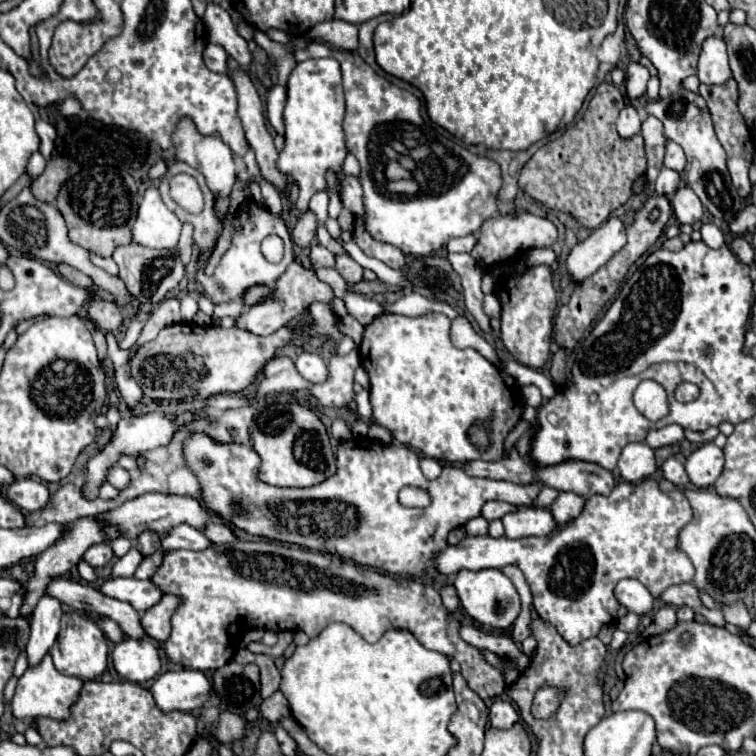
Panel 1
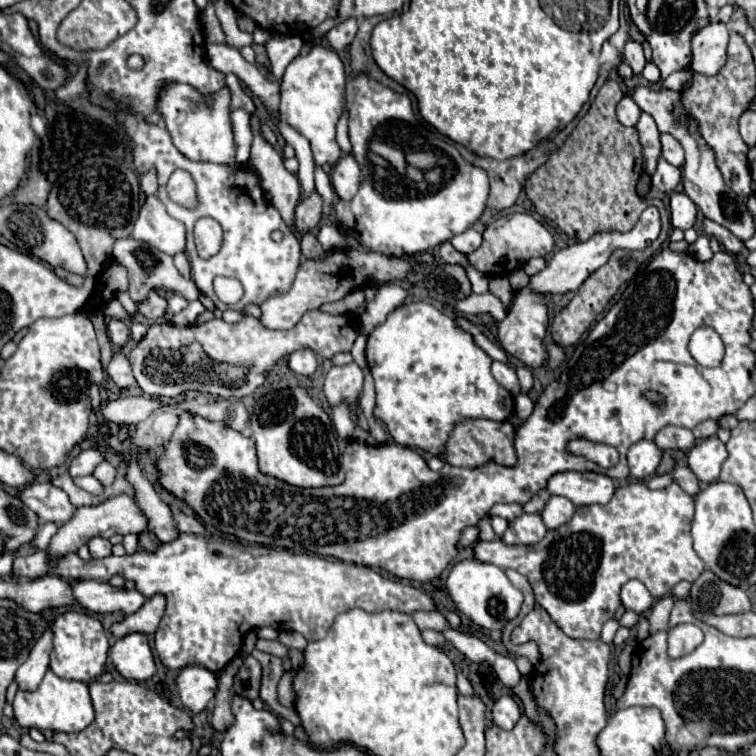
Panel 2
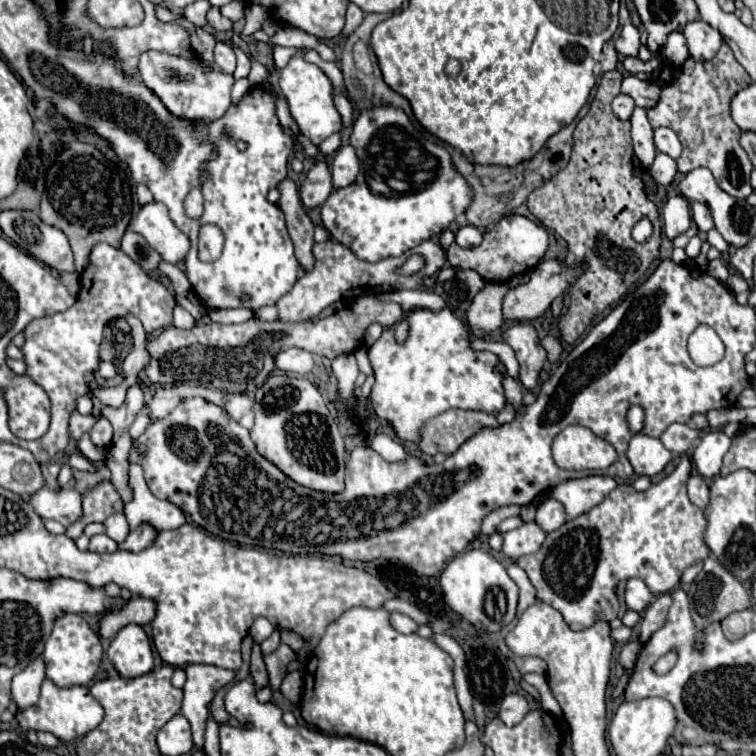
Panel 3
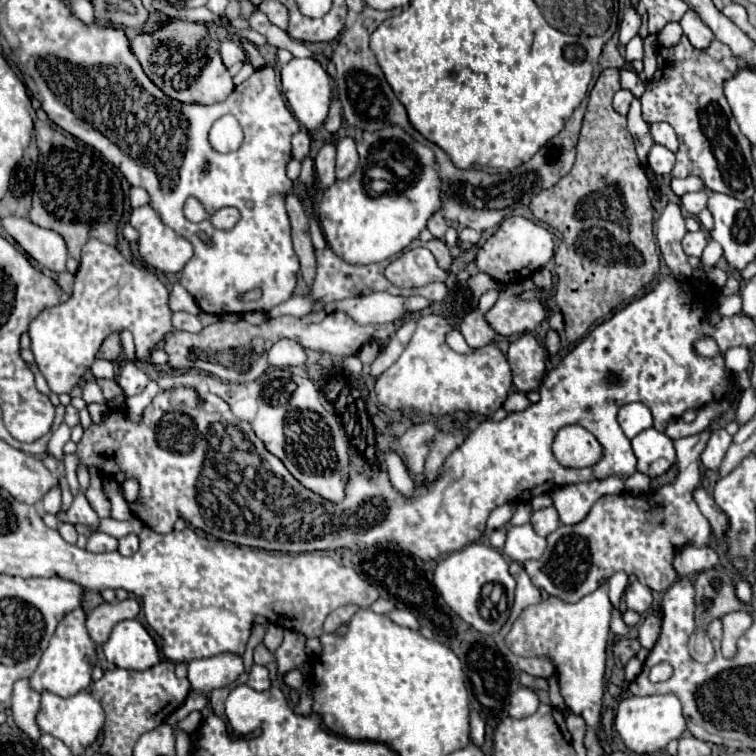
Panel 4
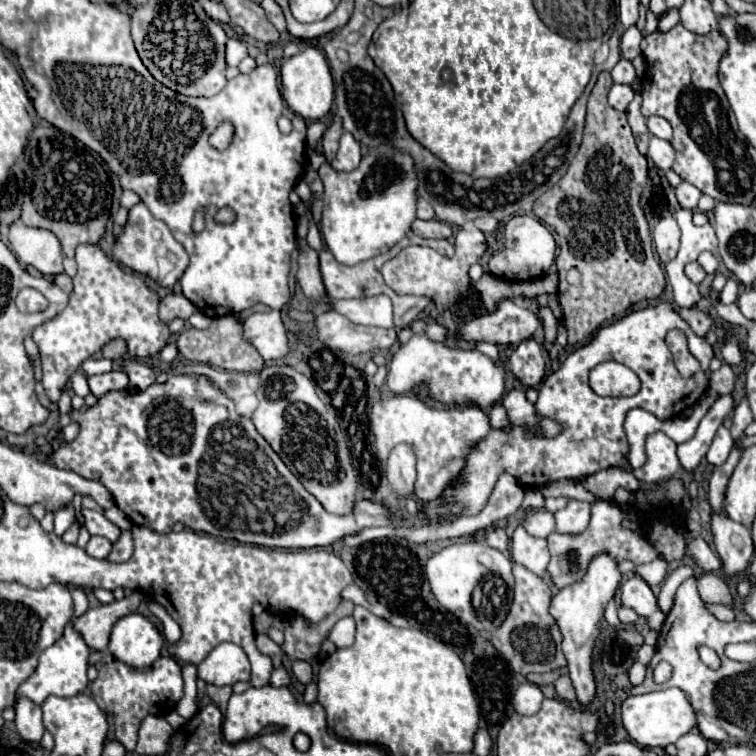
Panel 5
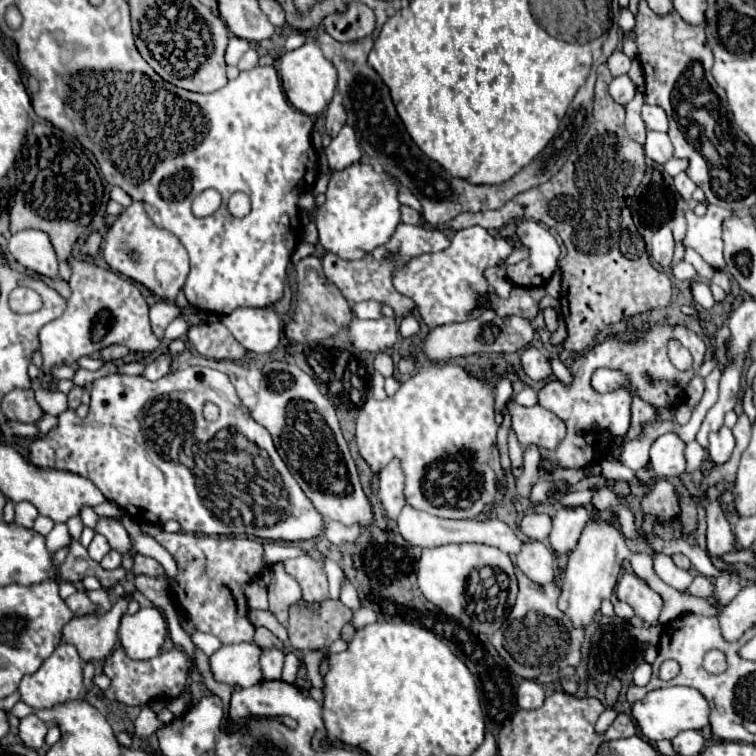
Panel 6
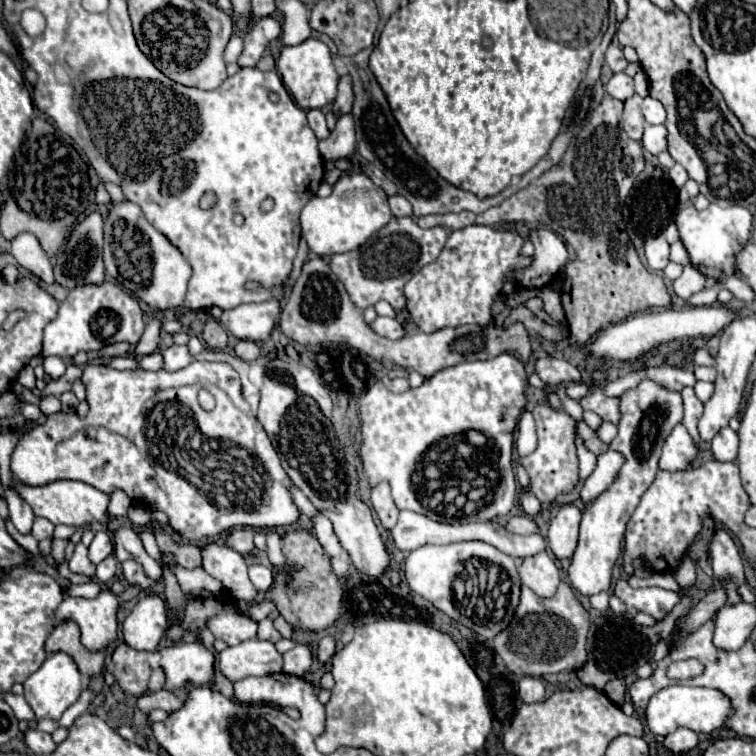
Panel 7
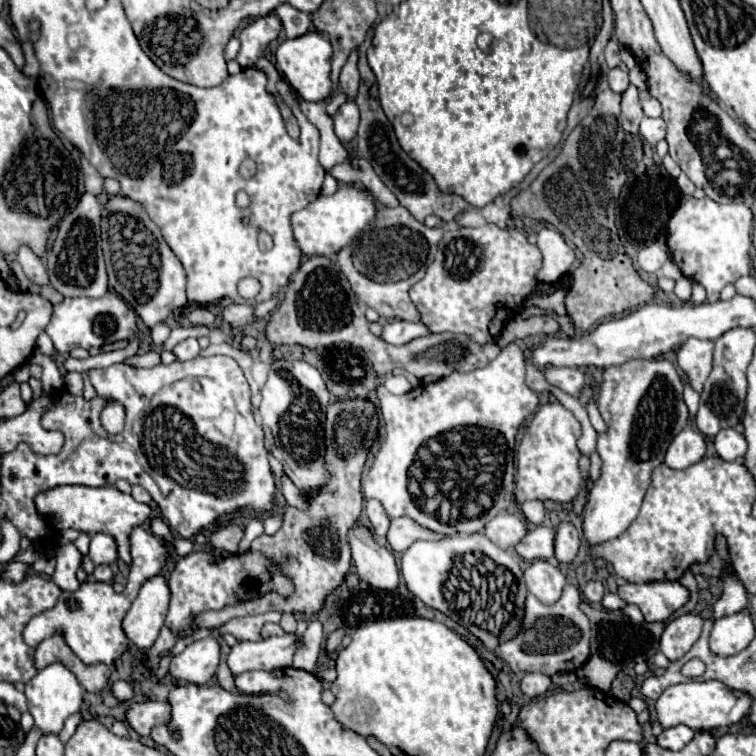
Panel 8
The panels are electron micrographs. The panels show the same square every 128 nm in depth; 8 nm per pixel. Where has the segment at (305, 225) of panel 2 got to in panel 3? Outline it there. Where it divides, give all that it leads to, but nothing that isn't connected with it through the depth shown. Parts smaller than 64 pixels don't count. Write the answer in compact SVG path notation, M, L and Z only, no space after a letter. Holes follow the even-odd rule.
M326 160L314 162L310 172L306 174L302 186L300 186L300 198L304 206L316 208L326 202L328 194L332 192L332 170Z

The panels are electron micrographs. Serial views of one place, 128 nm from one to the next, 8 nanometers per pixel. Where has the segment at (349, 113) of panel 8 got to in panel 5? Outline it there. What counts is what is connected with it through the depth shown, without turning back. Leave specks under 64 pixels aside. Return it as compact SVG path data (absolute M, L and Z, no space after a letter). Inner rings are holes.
M344 132L340 138L340 148L336 152L336 158L332 160L332 168L338 172L354 170L360 164L360 144L354 140L350 132Z

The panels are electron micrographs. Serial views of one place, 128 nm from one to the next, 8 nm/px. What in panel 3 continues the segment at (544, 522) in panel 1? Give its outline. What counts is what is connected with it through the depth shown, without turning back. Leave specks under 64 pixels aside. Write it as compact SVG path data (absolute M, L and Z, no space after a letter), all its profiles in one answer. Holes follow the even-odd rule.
M526 522L516 530L510 530L504 534L504 546L502 552L516 560L520 556L526 554L534 554L540 550L542 542L544 542L546 534L540 530L540 526L536 526L536 522Z

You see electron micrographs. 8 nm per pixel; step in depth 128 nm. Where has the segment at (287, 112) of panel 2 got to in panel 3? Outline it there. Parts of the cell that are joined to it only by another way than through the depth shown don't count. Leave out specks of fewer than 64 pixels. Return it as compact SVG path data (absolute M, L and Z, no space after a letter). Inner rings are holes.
M294 54L292 60L280 70L280 92L286 96L288 108L300 128L300 132L312 142L320 144L332 132L340 132L342 116L338 114L332 100L332 82L330 78L314 64L306 62L300 54Z

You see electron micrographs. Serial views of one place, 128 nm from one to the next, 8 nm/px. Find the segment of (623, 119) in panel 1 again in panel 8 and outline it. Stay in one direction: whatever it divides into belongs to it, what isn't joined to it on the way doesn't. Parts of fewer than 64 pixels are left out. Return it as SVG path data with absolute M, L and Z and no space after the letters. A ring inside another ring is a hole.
M612 68L612 70L608 72L608 84L610 84L612 90L616 90L616 92L622 94L622 92L626 90L626 86L630 84L630 82L628 82L628 74L622 72L620 68Z

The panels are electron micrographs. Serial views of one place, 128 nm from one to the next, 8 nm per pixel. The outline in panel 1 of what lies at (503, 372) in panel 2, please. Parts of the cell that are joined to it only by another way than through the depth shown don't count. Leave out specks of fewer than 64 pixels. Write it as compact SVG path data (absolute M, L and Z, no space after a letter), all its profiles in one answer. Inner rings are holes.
M460 316L456 320L452 320L452 344L456 348L474 348L478 350L486 360L490 360L494 366L498 366L498 356L496 356L496 350L472 328L470 320L466 316Z

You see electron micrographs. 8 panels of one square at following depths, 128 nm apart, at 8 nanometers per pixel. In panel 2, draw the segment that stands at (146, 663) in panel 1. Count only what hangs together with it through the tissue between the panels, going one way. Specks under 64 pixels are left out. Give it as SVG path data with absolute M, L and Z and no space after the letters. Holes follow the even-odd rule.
M134 632L126 634L124 638L118 638L114 646L110 648L108 656L114 662L114 668L126 678L126 680L138 680L144 682L154 676L154 656L148 646L146 634Z

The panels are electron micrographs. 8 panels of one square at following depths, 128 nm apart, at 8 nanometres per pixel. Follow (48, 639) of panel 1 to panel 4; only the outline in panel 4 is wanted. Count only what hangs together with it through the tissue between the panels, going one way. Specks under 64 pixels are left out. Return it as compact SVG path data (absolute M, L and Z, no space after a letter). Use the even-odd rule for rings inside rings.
M20 680L13 686L12 716L16 726L26 732L32 740L40 738L40 728L36 724L36 715L40 710L40 694L30 690L28 680Z

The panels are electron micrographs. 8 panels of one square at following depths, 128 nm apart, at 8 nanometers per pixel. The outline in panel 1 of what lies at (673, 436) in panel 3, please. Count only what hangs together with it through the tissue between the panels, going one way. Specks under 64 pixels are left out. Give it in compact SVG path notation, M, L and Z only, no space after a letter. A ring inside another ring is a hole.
M668 424L660 430L652 430L652 434L648 434L646 444L652 448L660 448L660 446L670 446L670 444L680 444L684 440L684 428L678 424Z

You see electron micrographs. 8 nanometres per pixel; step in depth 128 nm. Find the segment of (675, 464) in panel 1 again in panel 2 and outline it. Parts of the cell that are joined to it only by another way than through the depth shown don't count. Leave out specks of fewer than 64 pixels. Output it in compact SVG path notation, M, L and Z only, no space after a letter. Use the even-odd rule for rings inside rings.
M676 466L674 470L672 470L672 476L676 478L676 482L680 484L680 488L686 492L686 494L690 494L690 496L696 496L696 494L700 494L700 480L694 476L694 472L690 470L690 468L686 468L686 466Z

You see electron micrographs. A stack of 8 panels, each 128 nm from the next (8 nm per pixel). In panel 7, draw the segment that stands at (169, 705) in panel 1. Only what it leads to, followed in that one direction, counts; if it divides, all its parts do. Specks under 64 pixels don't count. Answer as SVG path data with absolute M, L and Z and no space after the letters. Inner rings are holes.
M246 640L218 654L218 666L232 682L246 676L264 676L282 670L282 654L268 640Z

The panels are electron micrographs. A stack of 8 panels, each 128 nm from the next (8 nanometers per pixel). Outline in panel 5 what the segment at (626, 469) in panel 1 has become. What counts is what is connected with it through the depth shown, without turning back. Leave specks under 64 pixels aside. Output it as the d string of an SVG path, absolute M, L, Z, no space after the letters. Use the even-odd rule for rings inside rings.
M656 432L646 440L648 460L640 470L632 470L632 474L642 484L656 484L672 478L682 466L676 456L676 442L668 438L664 432Z

